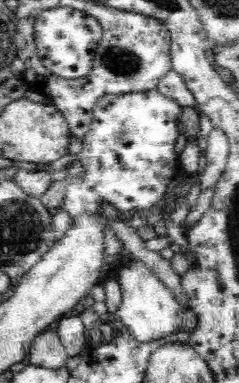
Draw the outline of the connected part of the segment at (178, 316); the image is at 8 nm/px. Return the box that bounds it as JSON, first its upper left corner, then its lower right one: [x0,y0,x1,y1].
[114,260,184,344]

